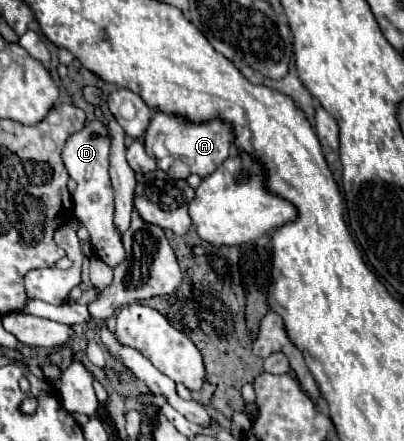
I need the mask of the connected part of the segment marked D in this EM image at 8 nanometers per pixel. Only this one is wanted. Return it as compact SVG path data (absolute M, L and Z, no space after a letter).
M99 118L87 122L79 132L71 134L63 146L63 164L69 176L77 182L77 190L73 194L73 212L89 230L91 244L95 256L105 264L115 268L123 262L125 250L121 244L121 234L113 226L113 186L109 178L109 148L111 134L107 132L107 124Z

